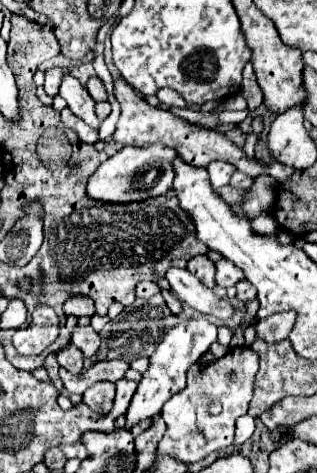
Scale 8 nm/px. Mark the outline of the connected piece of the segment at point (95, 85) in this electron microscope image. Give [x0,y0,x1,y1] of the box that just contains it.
[86,78,108,102]

